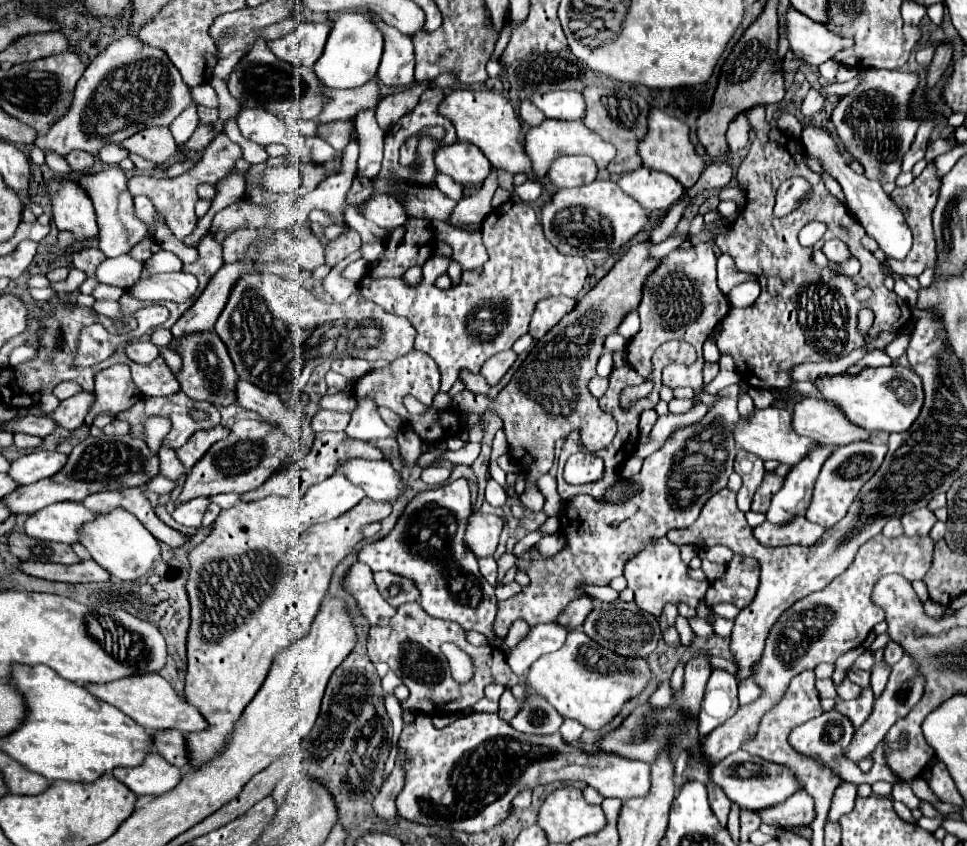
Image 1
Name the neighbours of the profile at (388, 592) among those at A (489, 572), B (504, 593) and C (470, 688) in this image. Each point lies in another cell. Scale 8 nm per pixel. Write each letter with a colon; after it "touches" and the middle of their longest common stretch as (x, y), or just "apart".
A: apart
B: apart
C: touches (407, 602)

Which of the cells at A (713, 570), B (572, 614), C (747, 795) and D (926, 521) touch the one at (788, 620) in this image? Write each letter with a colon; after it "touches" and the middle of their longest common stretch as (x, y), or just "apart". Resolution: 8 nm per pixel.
A: apart
B: apart
C: touches (725, 756)
D: touches (915, 536)

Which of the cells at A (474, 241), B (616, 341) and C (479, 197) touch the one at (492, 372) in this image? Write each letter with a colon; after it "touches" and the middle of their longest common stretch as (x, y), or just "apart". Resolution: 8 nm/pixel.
A: apart
B: apart
C: apart

